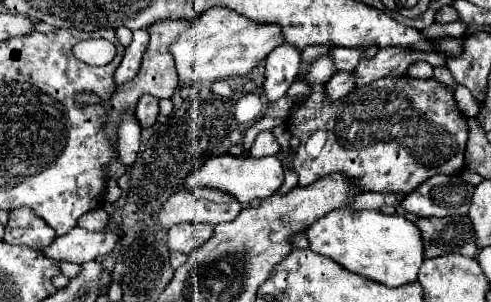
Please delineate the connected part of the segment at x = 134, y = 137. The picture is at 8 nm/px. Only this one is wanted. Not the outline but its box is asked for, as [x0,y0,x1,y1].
[118,118,140,166]

